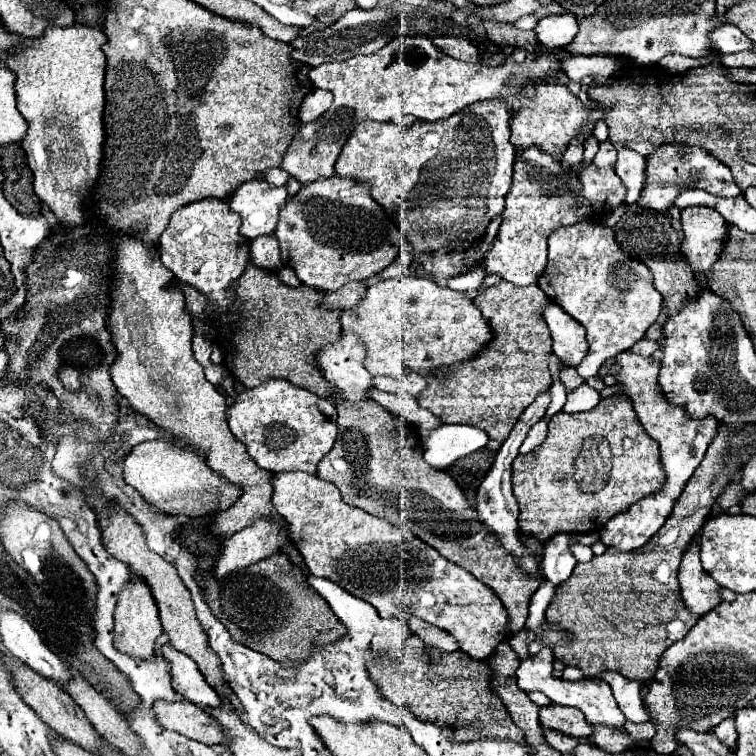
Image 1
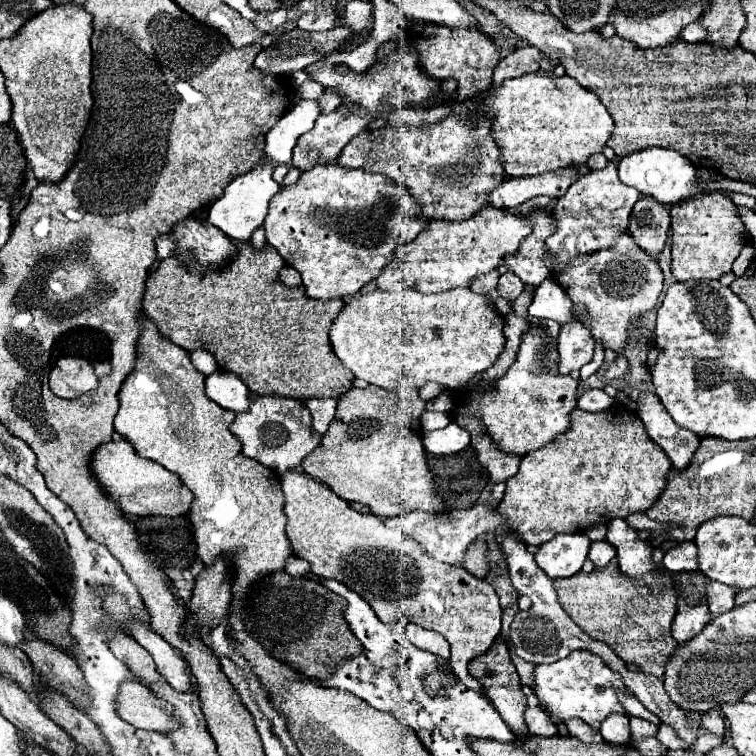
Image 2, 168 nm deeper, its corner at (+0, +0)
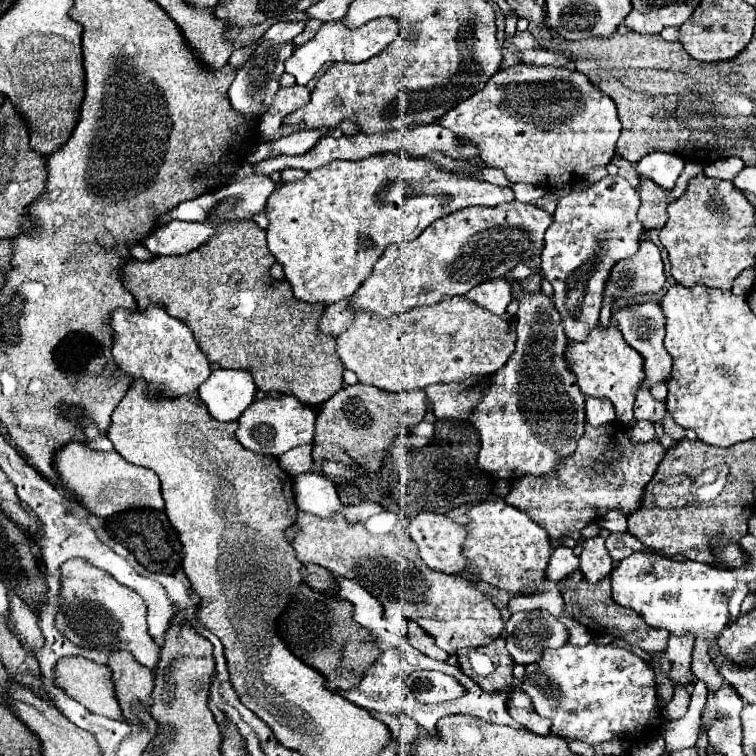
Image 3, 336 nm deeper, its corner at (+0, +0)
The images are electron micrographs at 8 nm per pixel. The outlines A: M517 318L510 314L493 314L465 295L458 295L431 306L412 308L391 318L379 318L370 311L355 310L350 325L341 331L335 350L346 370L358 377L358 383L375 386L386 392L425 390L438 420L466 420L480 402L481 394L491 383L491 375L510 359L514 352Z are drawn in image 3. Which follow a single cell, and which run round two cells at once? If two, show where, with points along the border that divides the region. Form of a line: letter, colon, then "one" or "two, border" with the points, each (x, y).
A: two, border (489, 376), (473, 376), (461, 381), (432, 383), (422, 388)

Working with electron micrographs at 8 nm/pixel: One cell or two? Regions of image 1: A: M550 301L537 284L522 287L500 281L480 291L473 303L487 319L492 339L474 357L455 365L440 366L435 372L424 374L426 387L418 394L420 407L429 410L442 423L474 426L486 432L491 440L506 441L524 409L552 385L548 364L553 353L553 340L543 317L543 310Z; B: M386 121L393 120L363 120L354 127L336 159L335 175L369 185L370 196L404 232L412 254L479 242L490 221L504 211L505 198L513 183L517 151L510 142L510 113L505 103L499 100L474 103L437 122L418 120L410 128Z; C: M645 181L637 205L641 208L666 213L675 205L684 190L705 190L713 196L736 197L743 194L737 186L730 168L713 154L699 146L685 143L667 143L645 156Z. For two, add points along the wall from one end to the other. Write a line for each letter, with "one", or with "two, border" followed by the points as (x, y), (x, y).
A: one
B: one
C: one

